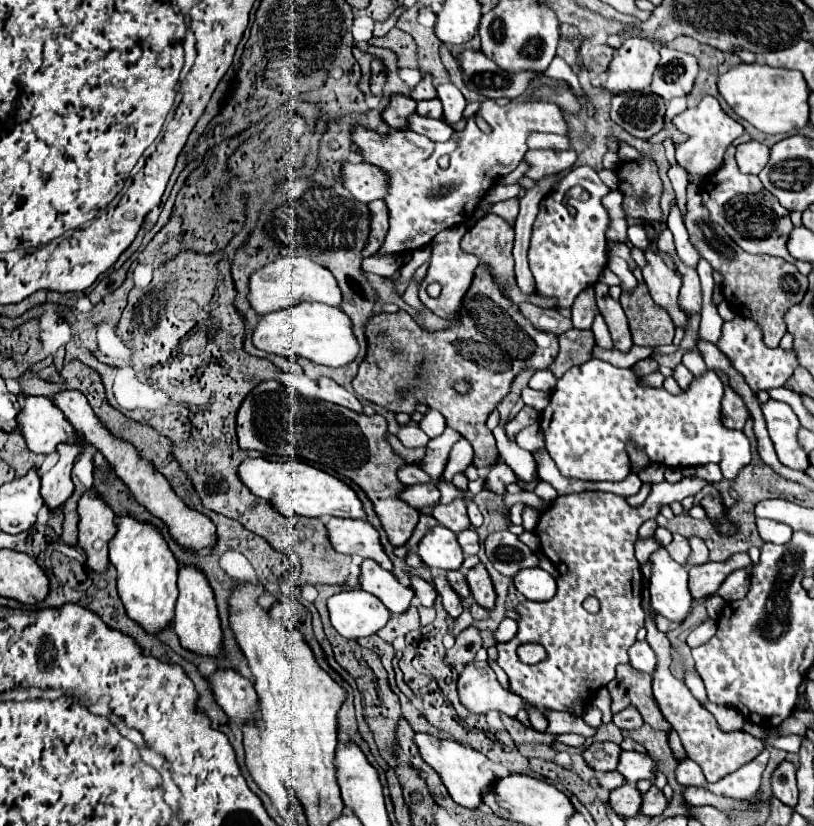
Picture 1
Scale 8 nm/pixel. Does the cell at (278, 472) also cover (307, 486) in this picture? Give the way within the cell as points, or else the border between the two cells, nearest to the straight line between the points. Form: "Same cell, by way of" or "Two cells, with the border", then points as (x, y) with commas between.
Same cell, by way of (293, 482)

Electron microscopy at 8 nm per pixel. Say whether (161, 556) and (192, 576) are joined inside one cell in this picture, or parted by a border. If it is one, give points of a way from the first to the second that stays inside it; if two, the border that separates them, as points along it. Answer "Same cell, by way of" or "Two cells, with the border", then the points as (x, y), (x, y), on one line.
Two cells, with the border (173, 621), (175, 615), (175, 604), (179, 595), (177, 580), (180, 563)

